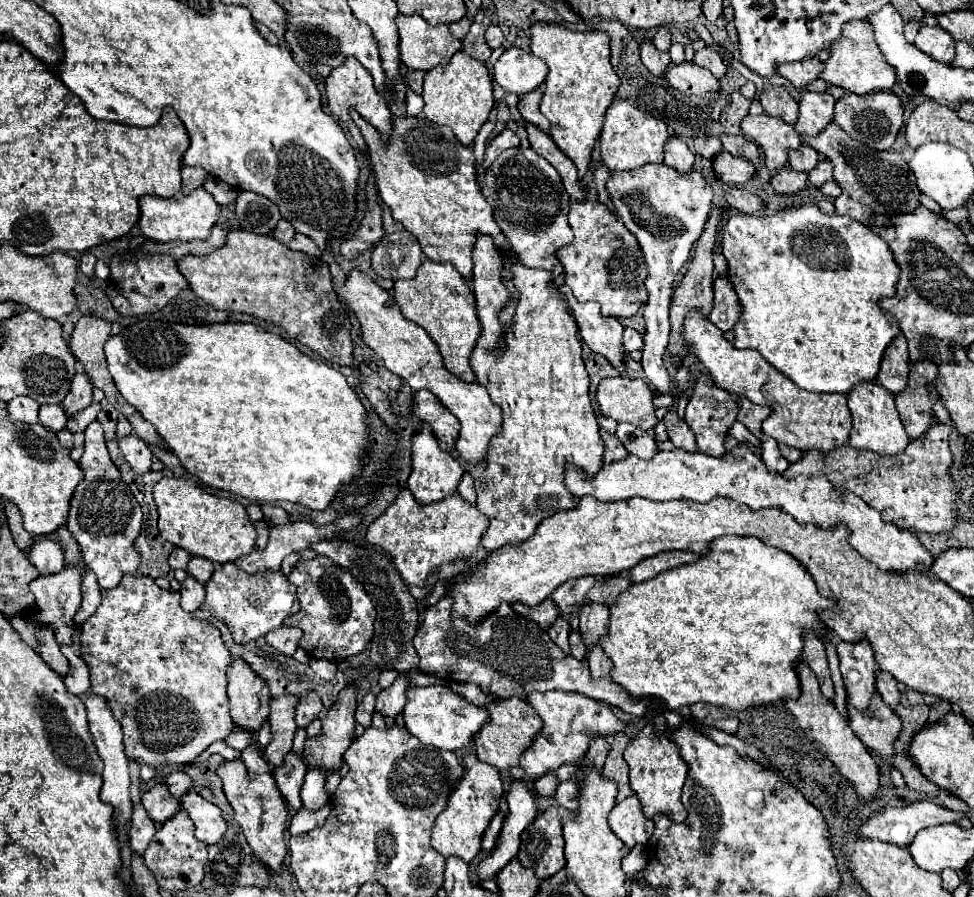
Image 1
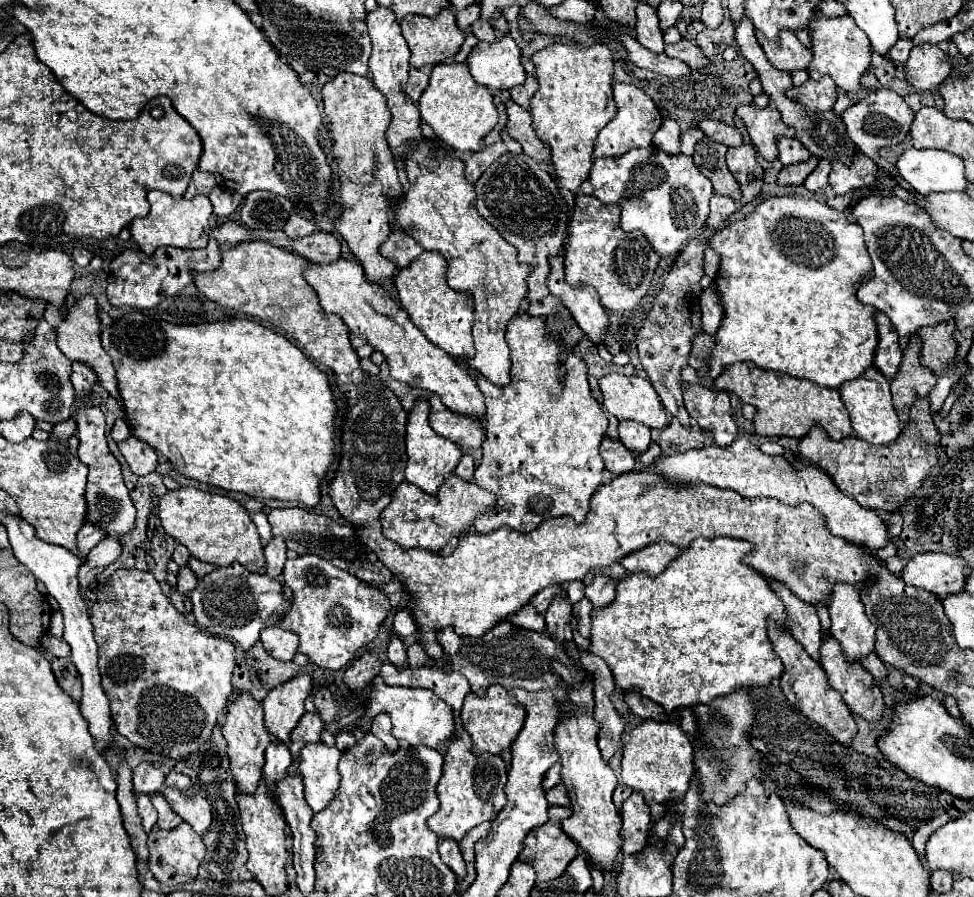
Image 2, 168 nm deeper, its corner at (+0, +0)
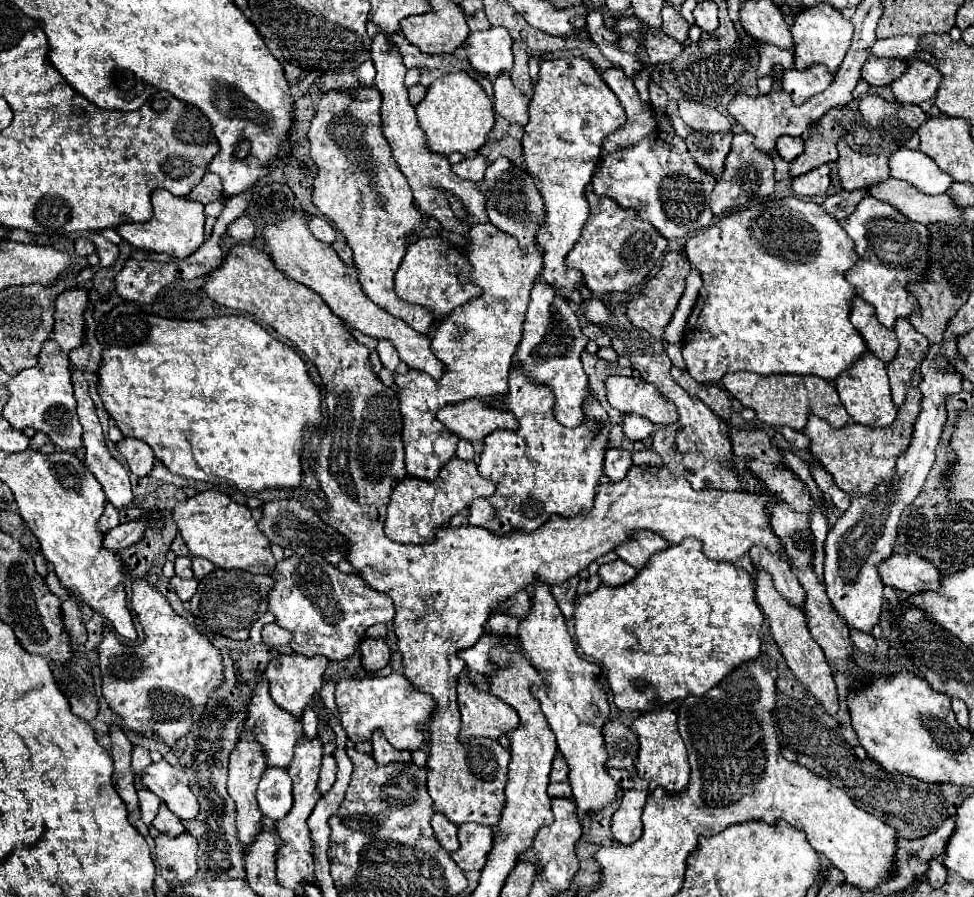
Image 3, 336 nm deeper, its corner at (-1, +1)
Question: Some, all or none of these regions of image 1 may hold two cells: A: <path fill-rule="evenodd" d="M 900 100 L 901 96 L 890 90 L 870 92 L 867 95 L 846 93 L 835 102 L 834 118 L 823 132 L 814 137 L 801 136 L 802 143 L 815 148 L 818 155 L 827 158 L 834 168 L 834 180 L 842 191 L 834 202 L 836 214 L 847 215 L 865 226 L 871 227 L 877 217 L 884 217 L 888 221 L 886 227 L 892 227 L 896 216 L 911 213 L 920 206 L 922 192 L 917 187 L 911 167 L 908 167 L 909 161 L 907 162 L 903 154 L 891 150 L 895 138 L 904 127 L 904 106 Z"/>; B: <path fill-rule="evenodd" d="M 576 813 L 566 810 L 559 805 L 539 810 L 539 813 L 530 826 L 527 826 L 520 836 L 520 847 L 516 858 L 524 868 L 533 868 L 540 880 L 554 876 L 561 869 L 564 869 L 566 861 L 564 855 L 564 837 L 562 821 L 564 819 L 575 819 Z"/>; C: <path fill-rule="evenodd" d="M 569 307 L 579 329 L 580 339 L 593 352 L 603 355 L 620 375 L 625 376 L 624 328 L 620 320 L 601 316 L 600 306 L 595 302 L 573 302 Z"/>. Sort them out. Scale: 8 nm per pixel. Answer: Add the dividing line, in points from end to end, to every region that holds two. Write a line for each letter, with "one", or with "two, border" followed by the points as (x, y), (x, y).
A: two, border (832, 122), (848, 135), (869, 147), (879, 150), (890, 150)
B: one
C: one

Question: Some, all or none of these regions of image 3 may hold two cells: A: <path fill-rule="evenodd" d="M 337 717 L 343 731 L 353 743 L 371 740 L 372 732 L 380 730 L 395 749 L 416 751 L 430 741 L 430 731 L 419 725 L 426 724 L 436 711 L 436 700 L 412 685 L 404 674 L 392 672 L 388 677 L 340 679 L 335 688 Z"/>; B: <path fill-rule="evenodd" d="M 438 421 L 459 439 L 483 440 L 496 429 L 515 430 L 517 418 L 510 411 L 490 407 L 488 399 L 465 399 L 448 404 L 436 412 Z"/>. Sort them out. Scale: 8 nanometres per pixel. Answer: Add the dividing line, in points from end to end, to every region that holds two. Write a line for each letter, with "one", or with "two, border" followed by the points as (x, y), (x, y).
A: one
B: one

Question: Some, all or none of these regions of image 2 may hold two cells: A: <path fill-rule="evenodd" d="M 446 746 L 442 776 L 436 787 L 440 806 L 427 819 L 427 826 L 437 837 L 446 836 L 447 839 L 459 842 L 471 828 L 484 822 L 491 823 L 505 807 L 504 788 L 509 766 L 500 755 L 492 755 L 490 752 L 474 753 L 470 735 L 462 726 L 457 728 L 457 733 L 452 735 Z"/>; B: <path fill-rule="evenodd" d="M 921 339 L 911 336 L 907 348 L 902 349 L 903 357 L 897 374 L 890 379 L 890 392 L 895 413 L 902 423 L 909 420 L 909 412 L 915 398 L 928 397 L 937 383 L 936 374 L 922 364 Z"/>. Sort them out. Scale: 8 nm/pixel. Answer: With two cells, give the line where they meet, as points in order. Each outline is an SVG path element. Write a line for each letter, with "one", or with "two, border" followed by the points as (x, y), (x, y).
A: one
B: one

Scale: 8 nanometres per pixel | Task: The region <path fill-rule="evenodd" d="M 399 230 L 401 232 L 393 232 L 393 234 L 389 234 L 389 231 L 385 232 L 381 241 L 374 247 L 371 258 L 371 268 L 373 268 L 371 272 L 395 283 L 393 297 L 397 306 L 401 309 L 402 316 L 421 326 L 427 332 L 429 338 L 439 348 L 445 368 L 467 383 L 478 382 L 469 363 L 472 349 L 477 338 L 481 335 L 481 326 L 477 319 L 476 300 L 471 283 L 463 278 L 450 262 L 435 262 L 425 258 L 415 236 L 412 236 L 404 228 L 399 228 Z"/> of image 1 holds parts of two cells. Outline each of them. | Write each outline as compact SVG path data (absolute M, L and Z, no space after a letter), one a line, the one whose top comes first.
M399 228L401 232L385 232L381 241L372 252L372 273L381 278L392 280L410 279L417 275L417 270L425 259L419 241L408 230Z
M425 258L415 277L395 281L393 297L402 316L421 326L437 345L445 368L467 383L478 382L469 357L481 335L481 326L469 280L463 278L450 262L435 262Z

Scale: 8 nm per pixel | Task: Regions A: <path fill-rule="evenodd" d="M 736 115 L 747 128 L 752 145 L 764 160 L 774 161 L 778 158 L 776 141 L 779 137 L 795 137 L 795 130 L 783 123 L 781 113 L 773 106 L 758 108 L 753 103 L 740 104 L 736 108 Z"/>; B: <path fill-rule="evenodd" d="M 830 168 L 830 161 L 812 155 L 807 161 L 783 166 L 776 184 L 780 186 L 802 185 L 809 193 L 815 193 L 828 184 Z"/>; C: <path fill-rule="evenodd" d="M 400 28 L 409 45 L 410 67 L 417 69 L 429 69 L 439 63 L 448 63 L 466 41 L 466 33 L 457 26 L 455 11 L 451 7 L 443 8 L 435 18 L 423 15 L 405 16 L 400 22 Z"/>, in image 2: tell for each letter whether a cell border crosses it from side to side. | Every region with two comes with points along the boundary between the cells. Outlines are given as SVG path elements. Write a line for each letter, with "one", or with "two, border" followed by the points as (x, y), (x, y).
A: one
B: two, border (820, 159), (818, 164), (803, 180), (803, 184)
C: one

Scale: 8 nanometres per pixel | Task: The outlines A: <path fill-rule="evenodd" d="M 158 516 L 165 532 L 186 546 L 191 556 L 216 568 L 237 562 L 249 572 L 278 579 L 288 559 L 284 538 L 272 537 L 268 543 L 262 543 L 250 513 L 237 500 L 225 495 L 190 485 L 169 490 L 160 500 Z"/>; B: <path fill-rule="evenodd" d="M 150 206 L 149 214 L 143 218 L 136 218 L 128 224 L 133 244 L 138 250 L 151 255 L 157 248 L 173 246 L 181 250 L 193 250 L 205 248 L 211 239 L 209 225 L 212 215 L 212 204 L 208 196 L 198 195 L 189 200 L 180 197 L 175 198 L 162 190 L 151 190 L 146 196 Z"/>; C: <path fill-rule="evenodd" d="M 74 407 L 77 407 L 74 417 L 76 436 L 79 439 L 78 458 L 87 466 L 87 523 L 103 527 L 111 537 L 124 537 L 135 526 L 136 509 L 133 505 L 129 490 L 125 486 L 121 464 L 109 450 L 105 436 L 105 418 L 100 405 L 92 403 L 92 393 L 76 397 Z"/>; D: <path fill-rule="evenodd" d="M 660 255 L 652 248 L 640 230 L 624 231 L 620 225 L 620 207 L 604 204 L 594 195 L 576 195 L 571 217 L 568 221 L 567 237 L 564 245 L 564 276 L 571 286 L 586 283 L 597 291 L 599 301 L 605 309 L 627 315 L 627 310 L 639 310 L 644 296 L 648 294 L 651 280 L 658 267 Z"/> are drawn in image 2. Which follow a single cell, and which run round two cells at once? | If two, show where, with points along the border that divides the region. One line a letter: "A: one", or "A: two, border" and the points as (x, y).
A: two, border (265, 544), (263, 546), (263, 555), (266, 564), (266, 574)
B: one
C: one
D: one

